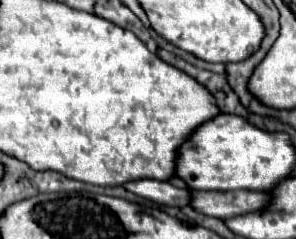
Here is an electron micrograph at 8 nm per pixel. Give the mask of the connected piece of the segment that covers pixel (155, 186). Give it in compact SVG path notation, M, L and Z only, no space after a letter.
M128 181L128 185L124 185L124 189L138 197L160 203L160 205L184 207L190 201L188 189L178 189L166 181Z

